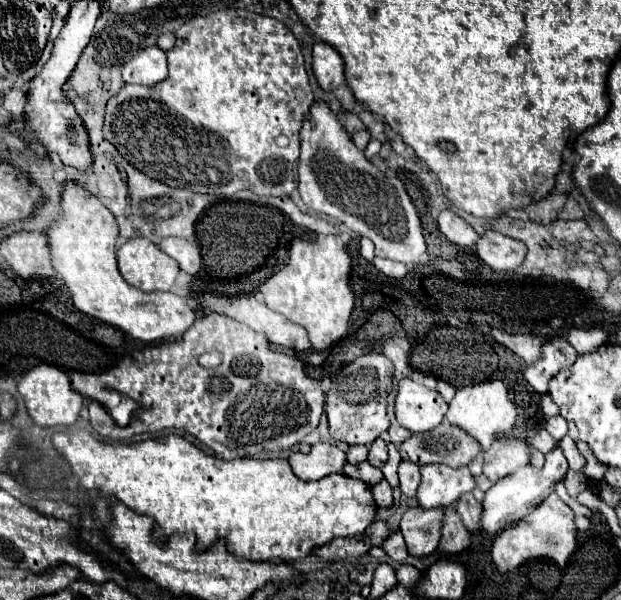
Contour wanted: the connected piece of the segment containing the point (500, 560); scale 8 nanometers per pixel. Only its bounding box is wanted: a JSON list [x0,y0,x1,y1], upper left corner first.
[492,494,578,574]

